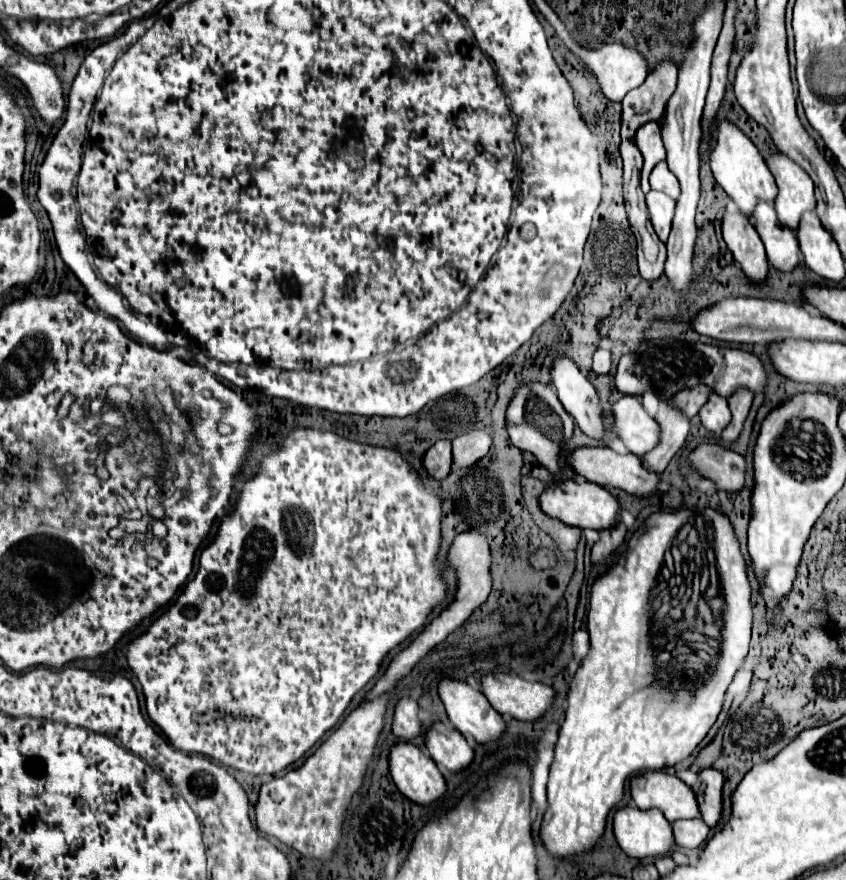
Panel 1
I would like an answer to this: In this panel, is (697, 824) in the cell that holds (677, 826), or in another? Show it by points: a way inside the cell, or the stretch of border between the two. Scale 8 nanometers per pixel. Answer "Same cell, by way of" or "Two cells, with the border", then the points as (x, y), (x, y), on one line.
Same cell, by way of (687, 827)

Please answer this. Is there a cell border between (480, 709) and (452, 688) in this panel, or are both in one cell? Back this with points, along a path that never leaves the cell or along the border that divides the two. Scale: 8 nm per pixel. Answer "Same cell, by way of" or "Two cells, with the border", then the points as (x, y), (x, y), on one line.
Same cell, by way of (464, 704)

